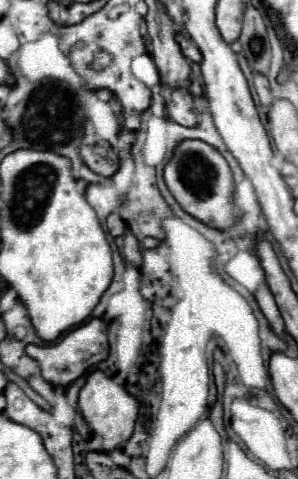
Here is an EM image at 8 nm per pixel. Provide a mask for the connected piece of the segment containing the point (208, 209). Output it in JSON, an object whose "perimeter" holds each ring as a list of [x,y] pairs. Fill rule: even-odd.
{"perimeter":[[[182,141],[176,147],[170,163],[164,167],[164,179],[176,201],[196,219],[208,225],[218,225],[222,221],[228,227],[232,223],[232,217],[236,213],[236,205],[232,199],[234,179],[226,159],[214,147],[202,141]]]}

